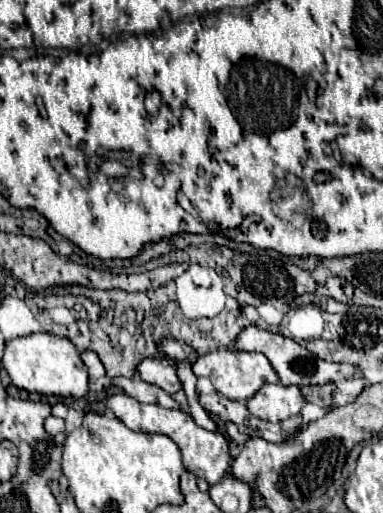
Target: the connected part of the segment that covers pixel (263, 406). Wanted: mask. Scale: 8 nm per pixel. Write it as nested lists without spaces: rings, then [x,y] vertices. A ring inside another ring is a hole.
[[[264,384],[248,402],[250,414],[268,420],[268,422],[282,422],[290,416],[300,414],[302,406],[306,404],[298,386],[284,386],[284,384]]]

